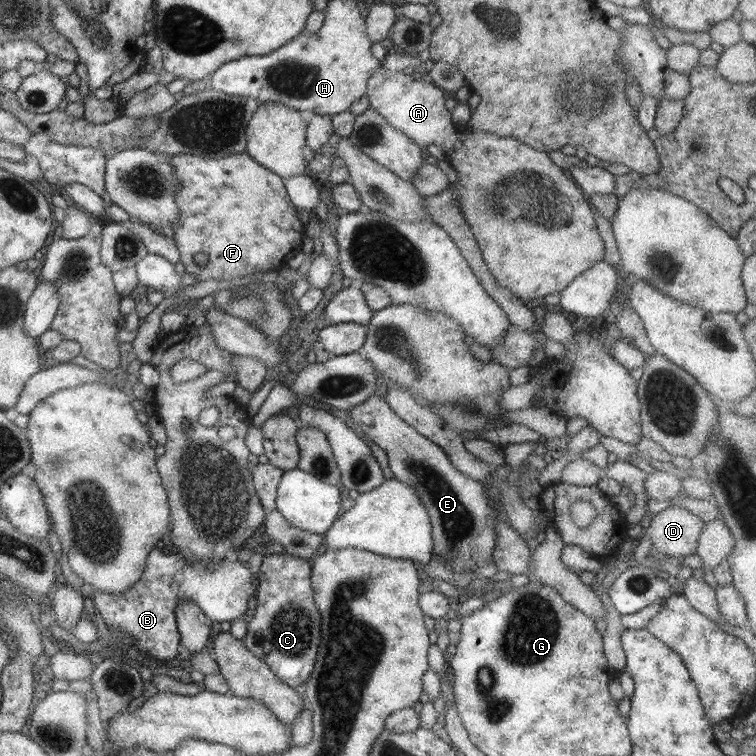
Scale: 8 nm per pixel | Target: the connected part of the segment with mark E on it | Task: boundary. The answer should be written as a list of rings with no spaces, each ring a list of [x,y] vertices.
[[[377,394],[361,400],[349,411],[359,430],[382,449],[392,478],[413,489],[425,508],[431,523],[432,554],[437,554],[451,573],[469,570],[474,580],[496,575],[496,567],[491,563],[491,550],[495,546],[494,516],[481,489],[482,482],[470,480],[458,472],[439,446],[421,437]]]

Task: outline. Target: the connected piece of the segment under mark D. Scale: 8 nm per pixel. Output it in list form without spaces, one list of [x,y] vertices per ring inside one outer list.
[[[668,507],[644,523],[638,537],[647,537],[657,552],[670,557],[684,557],[696,552],[697,539],[704,522],[680,507]]]

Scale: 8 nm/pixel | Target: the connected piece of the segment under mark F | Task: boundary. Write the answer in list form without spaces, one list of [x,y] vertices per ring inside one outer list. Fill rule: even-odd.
[[[245,151],[231,156],[221,157],[219,159],[181,154],[179,156],[169,157],[167,161],[169,162],[169,165],[171,165],[171,169],[173,169],[175,183],[177,183],[177,190],[175,190],[177,220],[175,220],[172,225],[172,240],[175,243],[180,256],[178,261],[183,264],[185,272],[192,274],[197,280],[233,280],[233,278],[247,276],[247,274],[253,272],[264,272],[267,270],[279,270],[280,268],[284,268],[287,266],[289,259],[302,252],[301,244],[305,238],[305,225],[297,218],[294,206],[285,194],[286,190],[285,187],[283,187],[282,178],[277,176],[274,172],[271,172],[268,168],[263,168],[260,164],[255,163]],[[197,252],[201,252],[201,254],[207,256],[204,266],[195,264],[193,258],[195,258]]]

